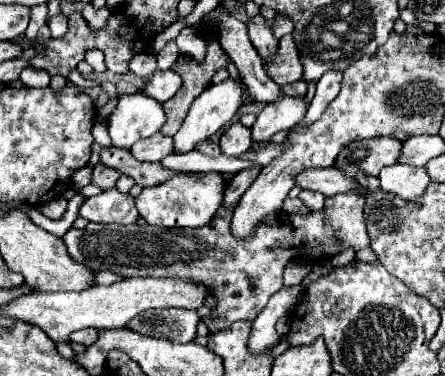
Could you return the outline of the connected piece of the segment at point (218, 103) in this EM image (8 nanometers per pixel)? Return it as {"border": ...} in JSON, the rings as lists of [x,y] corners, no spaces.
{"border":[[[227,78],[225,82],[221,84],[211,84],[207,90],[203,90],[201,96],[195,98],[195,102],[191,104],[191,110],[187,114],[187,118],[183,120],[183,126],[179,128],[179,132],[173,136],[173,154],[185,154],[185,152],[191,152],[199,142],[207,140],[209,136],[213,136],[223,124],[227,124],[235,112],[239,110],[241,106],[241,84]]]}

